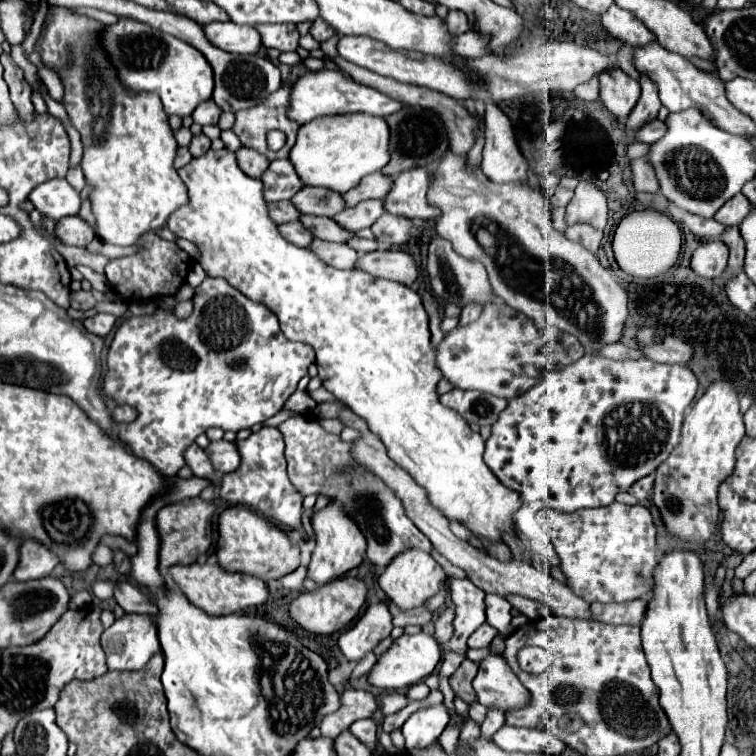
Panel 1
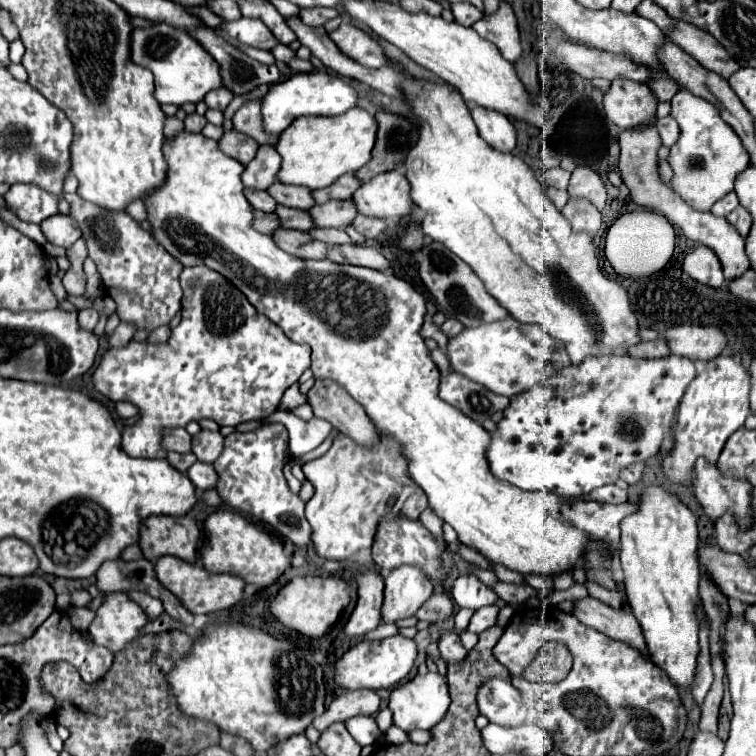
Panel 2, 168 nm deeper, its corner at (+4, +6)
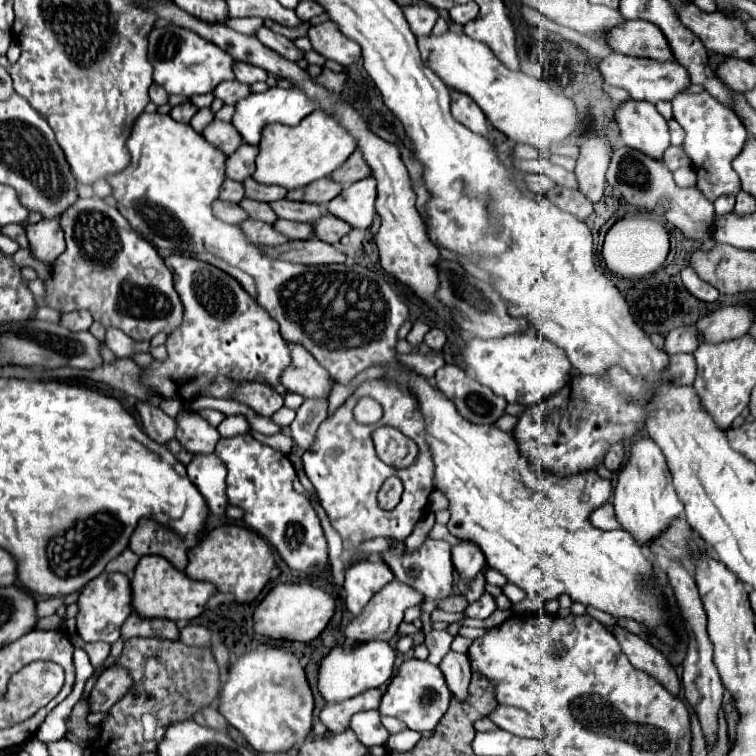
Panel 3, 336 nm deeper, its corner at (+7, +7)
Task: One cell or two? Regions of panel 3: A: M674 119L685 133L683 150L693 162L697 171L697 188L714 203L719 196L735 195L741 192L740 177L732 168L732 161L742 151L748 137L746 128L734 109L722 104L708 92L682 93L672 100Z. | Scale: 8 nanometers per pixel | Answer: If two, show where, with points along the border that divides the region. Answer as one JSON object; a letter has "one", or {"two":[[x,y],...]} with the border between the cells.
{"A":"one"}

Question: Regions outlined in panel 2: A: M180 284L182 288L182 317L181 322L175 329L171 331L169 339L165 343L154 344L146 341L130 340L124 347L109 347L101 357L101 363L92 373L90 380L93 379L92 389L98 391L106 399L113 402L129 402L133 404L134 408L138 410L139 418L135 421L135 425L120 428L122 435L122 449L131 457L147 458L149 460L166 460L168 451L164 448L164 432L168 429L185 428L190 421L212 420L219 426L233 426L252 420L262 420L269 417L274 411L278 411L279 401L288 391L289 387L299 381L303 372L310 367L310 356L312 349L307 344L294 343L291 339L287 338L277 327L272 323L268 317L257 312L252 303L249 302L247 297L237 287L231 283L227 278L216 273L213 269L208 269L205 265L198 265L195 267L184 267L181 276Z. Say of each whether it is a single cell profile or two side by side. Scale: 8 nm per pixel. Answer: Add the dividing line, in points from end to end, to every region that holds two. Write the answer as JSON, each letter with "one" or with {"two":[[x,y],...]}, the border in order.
{"A":"one"}

